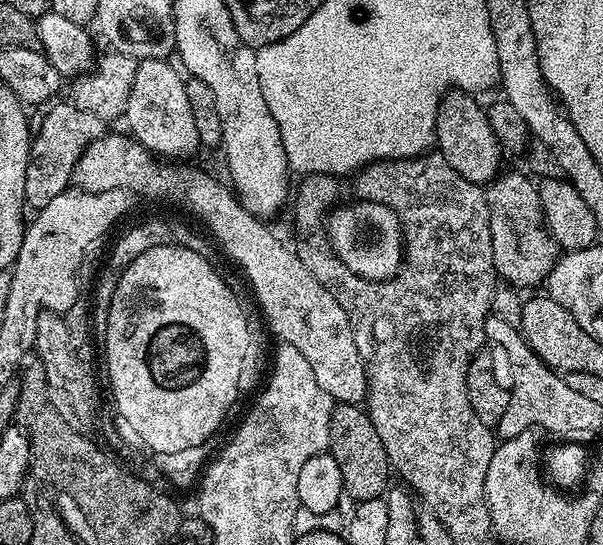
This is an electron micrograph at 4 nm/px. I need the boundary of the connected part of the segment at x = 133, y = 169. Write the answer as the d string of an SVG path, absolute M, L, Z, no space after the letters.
M105 134L90 142L88 149L78 158L78 162L72 171L71 183L81 192L105 192L114 188L122 188L129 193L141 192L144 196L172 196L177 192L184 196L184 200L208 223L210 236L219 247L219 251L225 257L232 259L237 264L244 280L250 285L250 292L258 305L259 311L268 319L272 332L277 341L294 346L302 350L302 358L310 362L310 370L314 370L314 378L318 386L330 394L336 404L363 405L368 399L368 375L362 362L362 354L358 354L358 342L354 342L354 334L350 326L350 318L346 318L346 310L338 306L338 298L306 270L299 255L292 252L267 228L265 221L253 212L245 210L243 204L233 194L233 191L225 184L219 184L208 176L199 176L196 172L188 172L184 177L172 172L171 163L161 162L148 149L132 139L131 135L111 136Z

